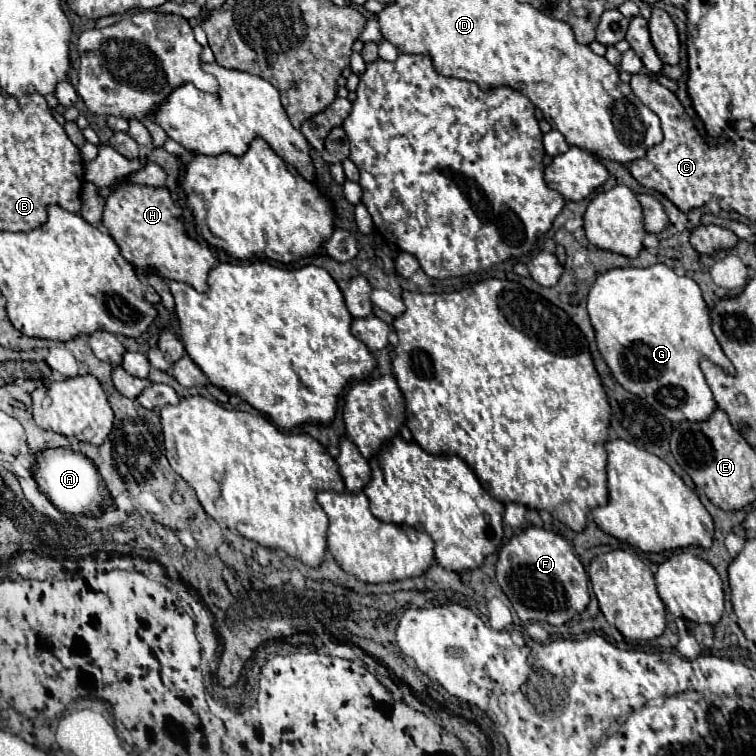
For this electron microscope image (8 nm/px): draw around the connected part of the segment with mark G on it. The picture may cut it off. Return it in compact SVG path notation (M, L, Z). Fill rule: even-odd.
M653 264L647 268L613 268L597 276L587 298L587 310L597 334L599 352L625 390L641 396L651 408L661 412L671 422L705 422L711 418L717 402L705 382L705 374L701 372L699 362L701 358L707 358L727 374L735 374L735 368L723 354L711 330L709 306L705 304L701 288L695 280L677 276L665 264Z

